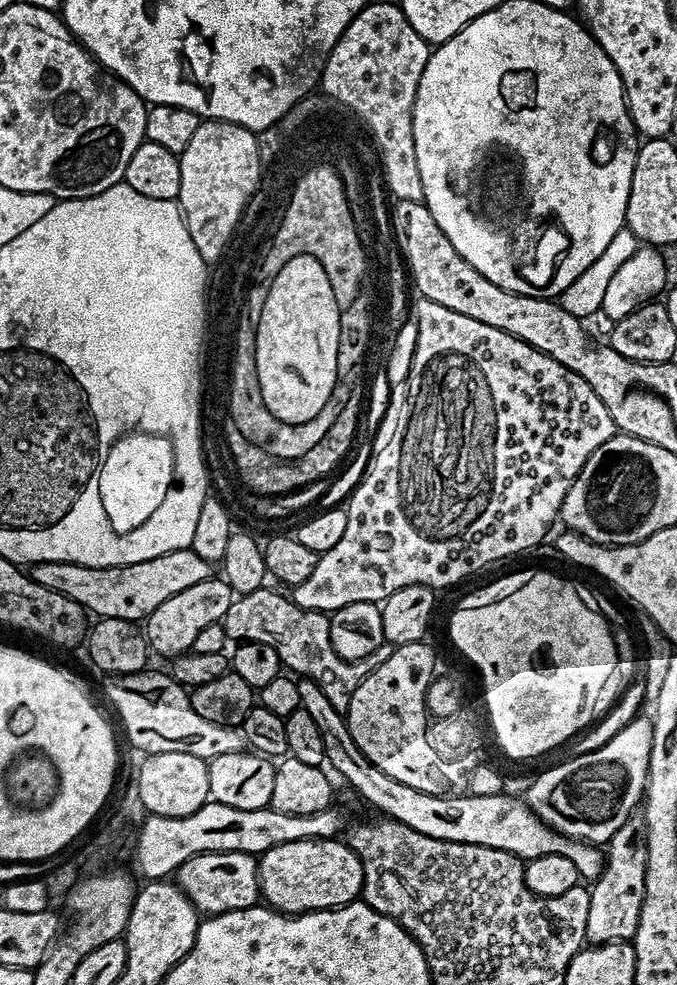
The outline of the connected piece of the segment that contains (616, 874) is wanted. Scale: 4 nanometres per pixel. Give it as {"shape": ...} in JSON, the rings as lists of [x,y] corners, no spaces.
{"shape":[[[635,823],[624,824],[606,845],[603,857],[603,868],[590,884],[590,914],[586,914],[586,937],[592,944],[614,944],[631,941],[638,930],[638,918],[641,914],[642,902],[646,890],[646,862],[648,861],[648,845],[643,831],[635,828]]]}

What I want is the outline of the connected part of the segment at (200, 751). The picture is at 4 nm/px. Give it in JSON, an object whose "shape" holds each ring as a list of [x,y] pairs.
{"shape":[[[152,670],[123,677],[109,690],[108,696],[128,731],[128,740],[143,754],[153,752],[194,752],[198,758],[211,762],[218,754],[243,752],[246,741],[243,731],[206,722],[192,708],[189,691],[176,681],[164,690],[164,701],[156,713],[156,676]]]}

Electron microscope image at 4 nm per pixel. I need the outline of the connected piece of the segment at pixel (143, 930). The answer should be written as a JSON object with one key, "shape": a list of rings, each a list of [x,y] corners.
{"shape":[[[171,879],[153,880],[143,886],[145,888],[137,891],[136,901],[132,903],[123,942],[132,944],[132,948],[168,948],[168,960],[176,964],[194,946],[201,917],[179,884]]]}

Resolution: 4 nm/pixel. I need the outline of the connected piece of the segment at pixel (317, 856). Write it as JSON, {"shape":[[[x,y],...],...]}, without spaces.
{"shape":[[[336,838],[299,840],[267,853],[268,868],[272,871],[269,876],[267,873],[267,883],[269,880],[270,883],[276,884],[280,876],[285,876],[285,880],[280,884],[280,893],[276,896],[277,905],[285,904],[280,906],[299,914],[303,911],[315,912],[322,908],[341,908],[343,904],[353,903],[361,895],[364,886],[362,862],[347,843],[340,841],[339,844],[338,841]]]}

